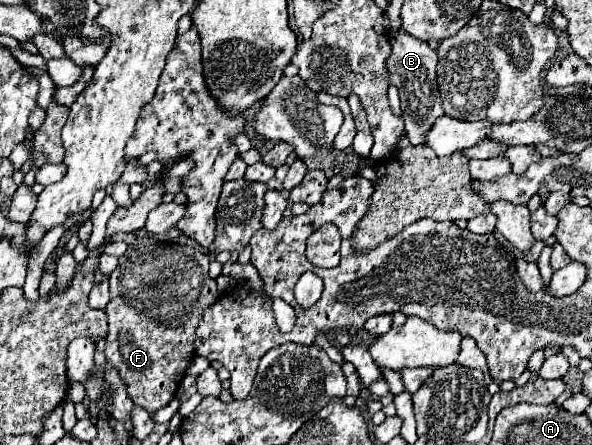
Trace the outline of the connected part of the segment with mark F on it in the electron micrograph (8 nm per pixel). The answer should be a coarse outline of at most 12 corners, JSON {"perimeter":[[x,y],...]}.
{"perimeter":[[139,235],[109,275],[105,357],[135,407],[175,397],[209,253]]}

